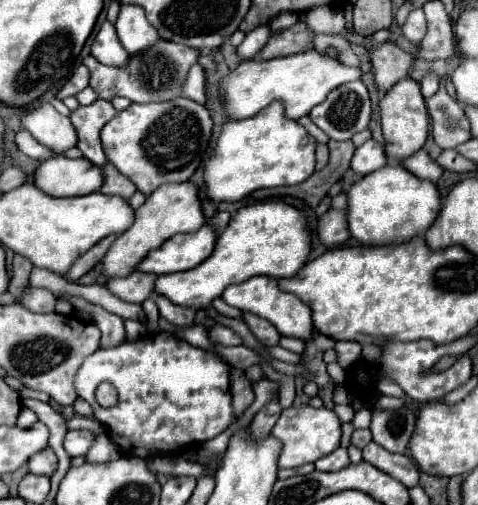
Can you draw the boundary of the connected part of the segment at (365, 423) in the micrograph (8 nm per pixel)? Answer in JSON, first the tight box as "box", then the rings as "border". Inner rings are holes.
{"box":[352,408,372,428],"border":[[[362,408],[362,410],[358,410],[358,412],[356,412],[356,416],[354,416],[352,424],[354,424],[356,428],[368,428],[368,426],[370,426],[370,420],[372,420],[372,410]]]}

